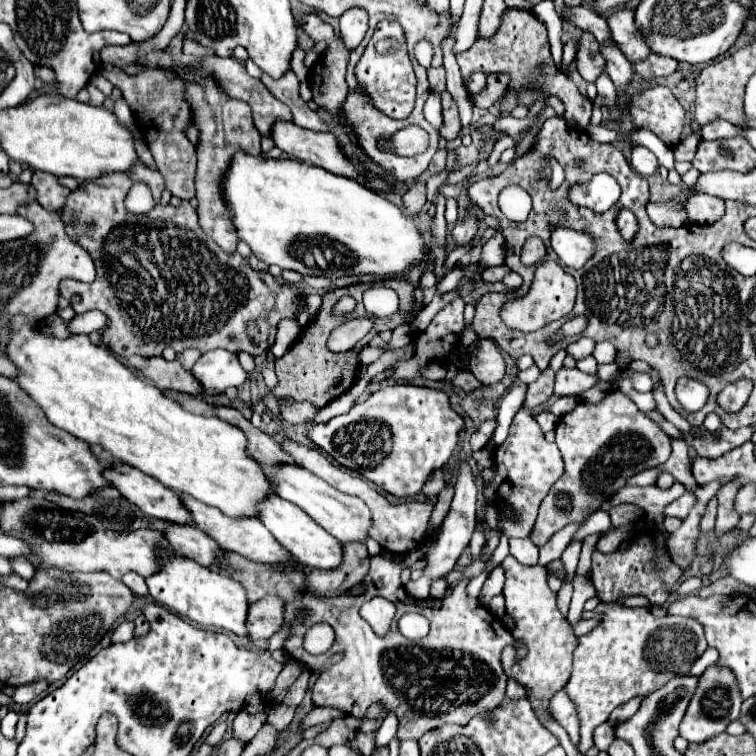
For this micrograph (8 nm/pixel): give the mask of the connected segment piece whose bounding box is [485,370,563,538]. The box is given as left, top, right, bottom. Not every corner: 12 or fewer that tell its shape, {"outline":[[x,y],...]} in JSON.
{"outline":[[553,374],[529,384],[507,440],[495,450],[485,496],[517,518],[499,524],[526,538],[541,500],[563,474],[533,412]]}

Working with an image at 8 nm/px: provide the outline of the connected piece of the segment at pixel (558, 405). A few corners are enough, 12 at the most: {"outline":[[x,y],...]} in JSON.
{"outline":[[557,398],[549,408],[555,416],[563,416],[577,406],[577,398]]}

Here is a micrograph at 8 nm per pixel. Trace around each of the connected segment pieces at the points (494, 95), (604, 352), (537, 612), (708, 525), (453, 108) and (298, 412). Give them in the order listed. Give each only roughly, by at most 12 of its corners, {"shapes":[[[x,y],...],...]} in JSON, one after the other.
{"shapes":[[[487,76],[487,88],[475,94],[475,106],[489,108],[507,92],[507,76]],[[611,342],[595,346],[592,355],[599,364],[615,360],[617,352]],[[501,562],[515,644],[503,670],[533,708],[571,676],[577,636],[557,608],[545,566]],[[711,498],[707,504],[701,530],[713,528],[717,516],[717,500]],[[447,90],[443,100],[443,128],[447,140],[455,140],[461,130],[457,102]],[[281,402],[289,424],[313,424],[321,408],[309,402]]]}

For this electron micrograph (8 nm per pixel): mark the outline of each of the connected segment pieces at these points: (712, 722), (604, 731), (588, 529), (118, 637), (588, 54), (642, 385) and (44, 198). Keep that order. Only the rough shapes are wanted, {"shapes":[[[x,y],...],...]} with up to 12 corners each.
{"shapes":[[[711,664],[679,724],[687,742],[721,734],[739,718],[741,690]],[[601,724],[595,730],[595,746],[607,750],[615,740],[613,726]],[[599,508],[573,536],[583,540],[589,534],[611,530],[607,510]],[[123,620],[115,628],[111,642],[133,638],[135,622]],[[583,32],[577,70],[587,82],[605,70],[595,36]],[[635,374],[633,386],[637,392],[651,392],[653,380],[647,374]],[[33,170],[37,202],[59,210],[71,194],[47,172]]]}

